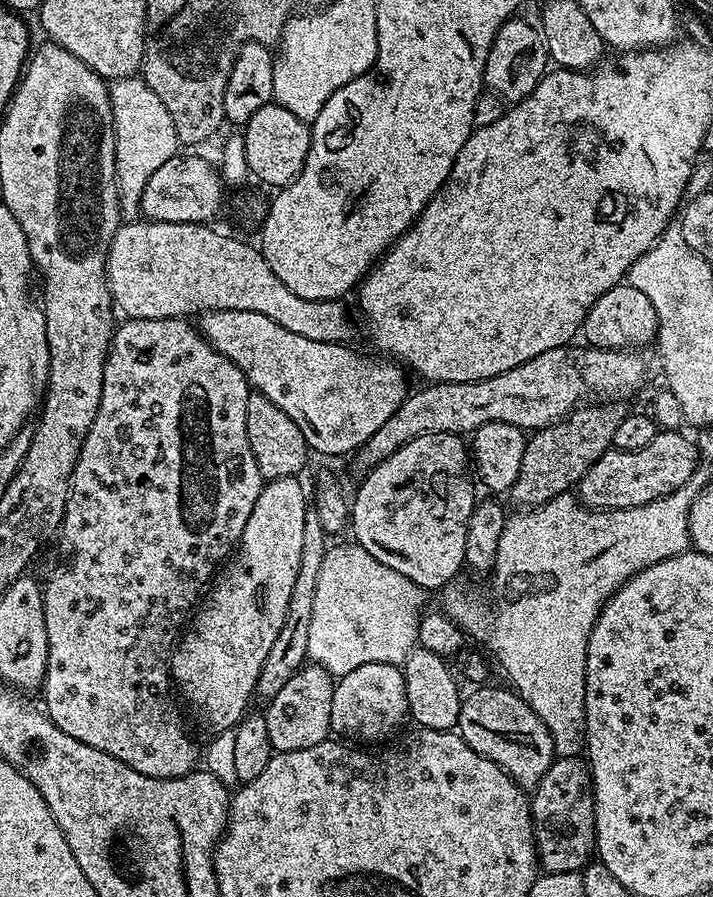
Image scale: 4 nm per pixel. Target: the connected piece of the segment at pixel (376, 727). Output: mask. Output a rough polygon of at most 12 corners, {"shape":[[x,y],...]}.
{"shape":[[403,667],[335,685],[331,731],[384,740],[409,719]]}

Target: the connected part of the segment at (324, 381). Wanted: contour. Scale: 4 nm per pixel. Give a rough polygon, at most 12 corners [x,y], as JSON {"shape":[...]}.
{"shape":[[250,310],[198,331],[324,456],[410,395],[405,369]]}

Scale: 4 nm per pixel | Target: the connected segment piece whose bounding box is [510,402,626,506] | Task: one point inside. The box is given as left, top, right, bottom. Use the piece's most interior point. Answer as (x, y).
(554, 457)

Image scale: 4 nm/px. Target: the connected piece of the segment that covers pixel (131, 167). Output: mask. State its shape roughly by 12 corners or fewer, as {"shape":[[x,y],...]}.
{"shape":[[139,75],[111,81],[116,185],[137,219],[177,155],[174,118]]}

